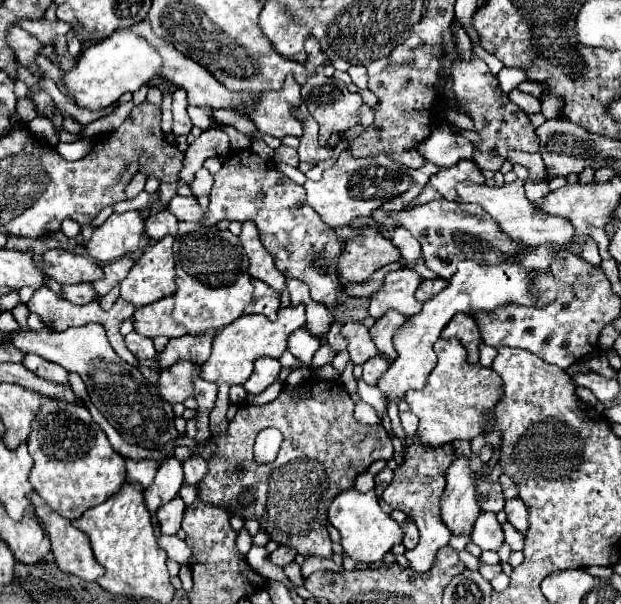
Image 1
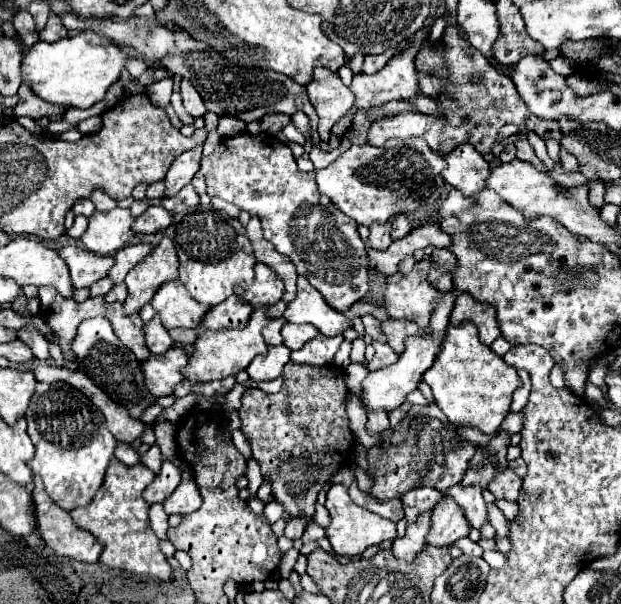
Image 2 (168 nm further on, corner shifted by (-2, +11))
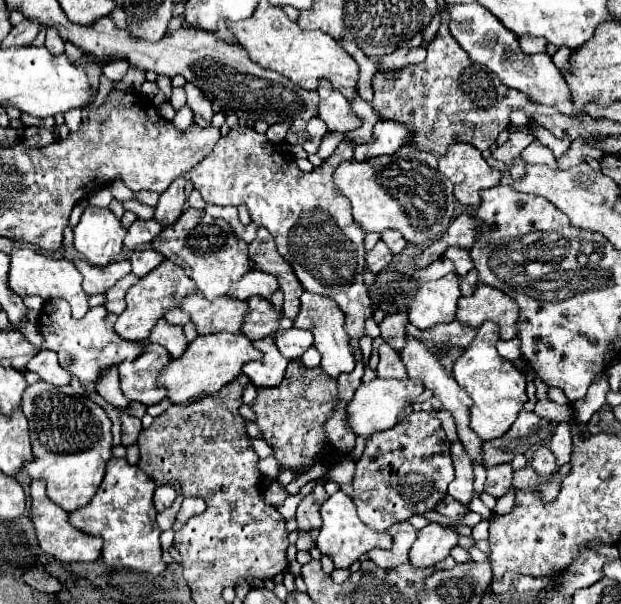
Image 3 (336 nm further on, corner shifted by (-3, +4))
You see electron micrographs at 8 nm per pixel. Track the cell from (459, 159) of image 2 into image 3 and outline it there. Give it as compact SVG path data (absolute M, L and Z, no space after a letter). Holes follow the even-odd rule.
M455 143L455 145L451 145L449 153L439 159L439 171L453 183L453 195L455 195L455 199L459 203L467 205L467 207L477 207L479 201L481 201L479 199L479 191L499 185L499 179L501 179L501 173L485 163L485 159L481 157L481 151L477 151L475 147L471 147L467 143Z

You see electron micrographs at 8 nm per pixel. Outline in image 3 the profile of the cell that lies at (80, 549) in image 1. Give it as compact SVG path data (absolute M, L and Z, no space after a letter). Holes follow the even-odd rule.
M37 479L31 483L31 519L37 531L37 539L41 549L55 557L57 561L63 563L73 563L73 561L85 561L85 563L93 563L99 559L101 555L101 547L103 547L103 539L101 537L91 537L79 529L75 529L73 525L69 525L69 515L65 511L61 511L61 507L57 507L47 495L45 495L45 481Z

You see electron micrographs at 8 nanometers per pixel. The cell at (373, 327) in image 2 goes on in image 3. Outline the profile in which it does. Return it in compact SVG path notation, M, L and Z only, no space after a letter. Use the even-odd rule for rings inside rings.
M397 313L397 315L387 315L381 323L381 337L383 341L393 347L393 349L401 349L405 345L405 323L407 323L407 315L405 313Z

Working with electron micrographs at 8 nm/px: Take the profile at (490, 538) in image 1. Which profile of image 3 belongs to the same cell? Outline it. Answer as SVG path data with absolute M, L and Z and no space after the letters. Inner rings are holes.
M459 441L451 445L451 457L453 457L453 467L455 467L455 479L449 483L447 493L453 499L459 499L459 503L465 503L469 507L471 499L475 495L473 463L471 463L465 447Z

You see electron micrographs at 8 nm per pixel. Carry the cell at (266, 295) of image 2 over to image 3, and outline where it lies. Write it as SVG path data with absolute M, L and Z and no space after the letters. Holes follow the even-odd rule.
M251 269L249 273L245 273L239 281L235 281L229 289L229 297L247 301L253 295L259 295L263 299L269 299L275 291L279 289L279 283L273 275L259 271L259 269Z

